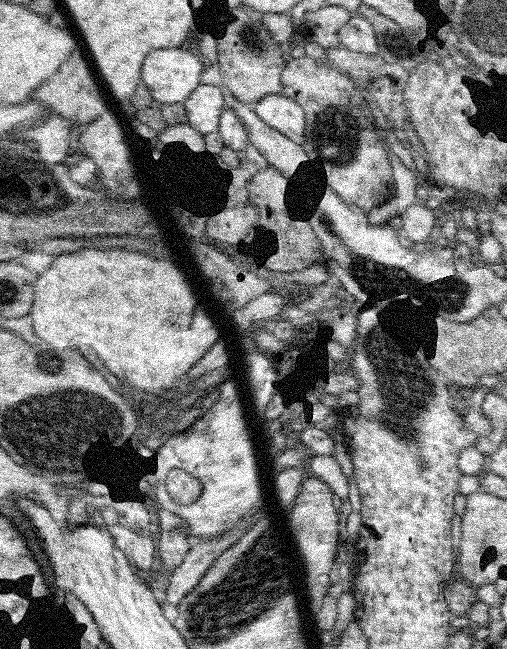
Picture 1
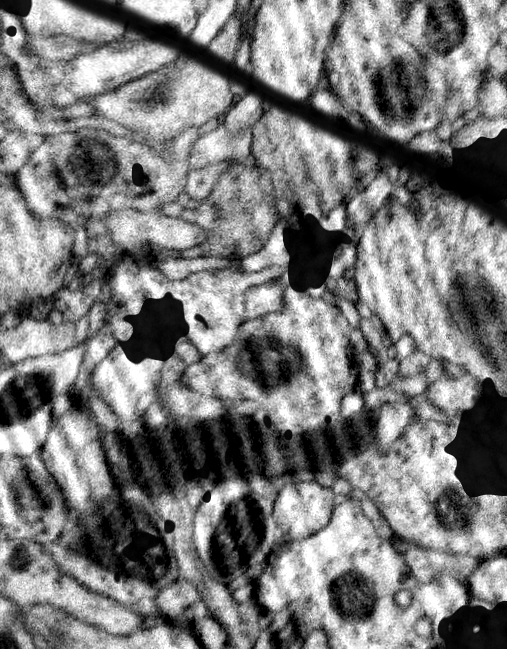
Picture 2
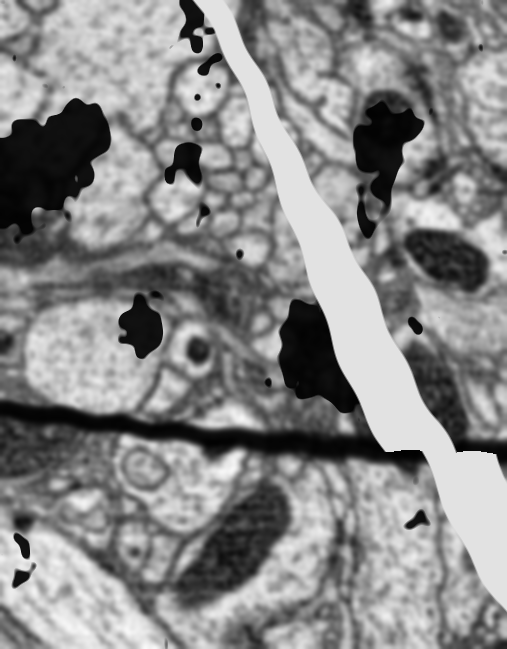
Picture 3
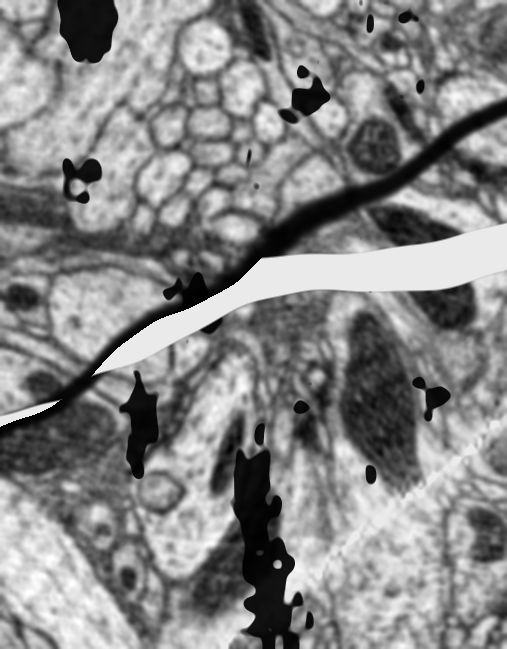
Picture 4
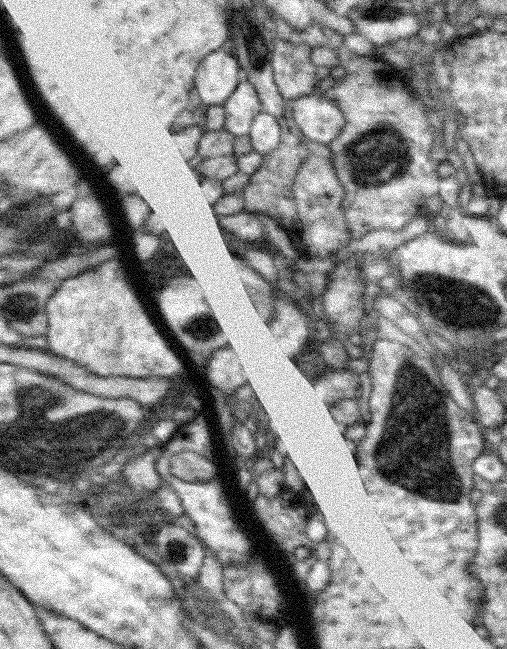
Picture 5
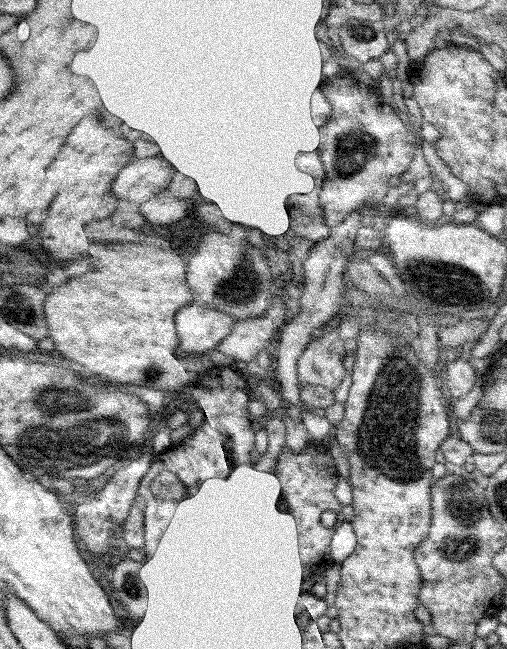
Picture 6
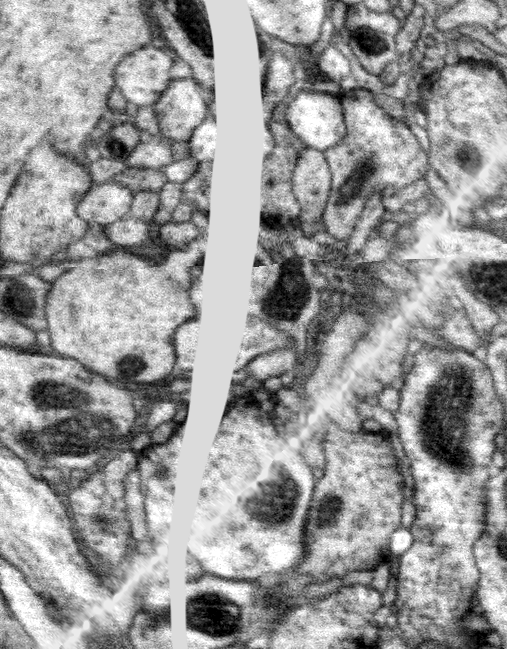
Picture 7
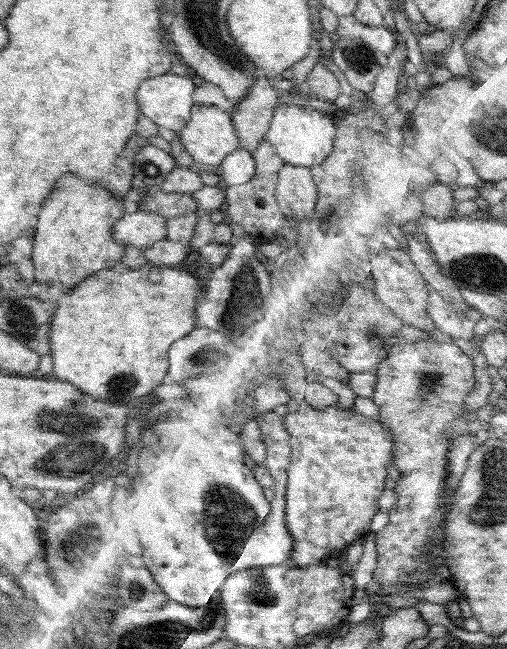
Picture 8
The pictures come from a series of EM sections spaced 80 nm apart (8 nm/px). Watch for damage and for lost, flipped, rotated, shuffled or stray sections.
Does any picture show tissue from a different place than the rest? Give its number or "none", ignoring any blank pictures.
2

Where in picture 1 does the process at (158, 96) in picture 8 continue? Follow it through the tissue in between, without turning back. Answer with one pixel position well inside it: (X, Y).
(172, 75)

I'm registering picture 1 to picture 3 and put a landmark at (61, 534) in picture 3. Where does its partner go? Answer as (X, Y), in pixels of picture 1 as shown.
(110, 536)

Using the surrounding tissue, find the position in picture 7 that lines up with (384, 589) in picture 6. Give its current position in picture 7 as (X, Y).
(443, 589)

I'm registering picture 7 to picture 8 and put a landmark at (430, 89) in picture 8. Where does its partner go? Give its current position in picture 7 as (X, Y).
(434, 70)

